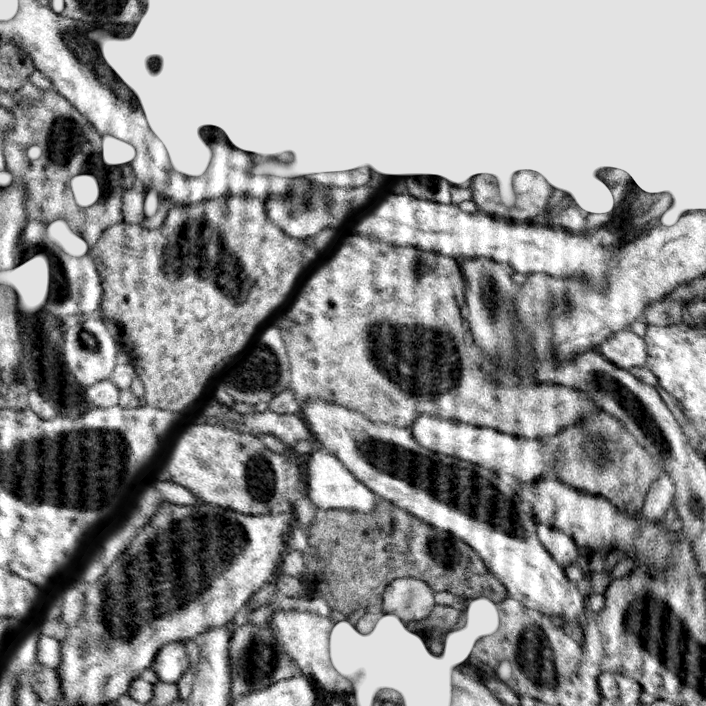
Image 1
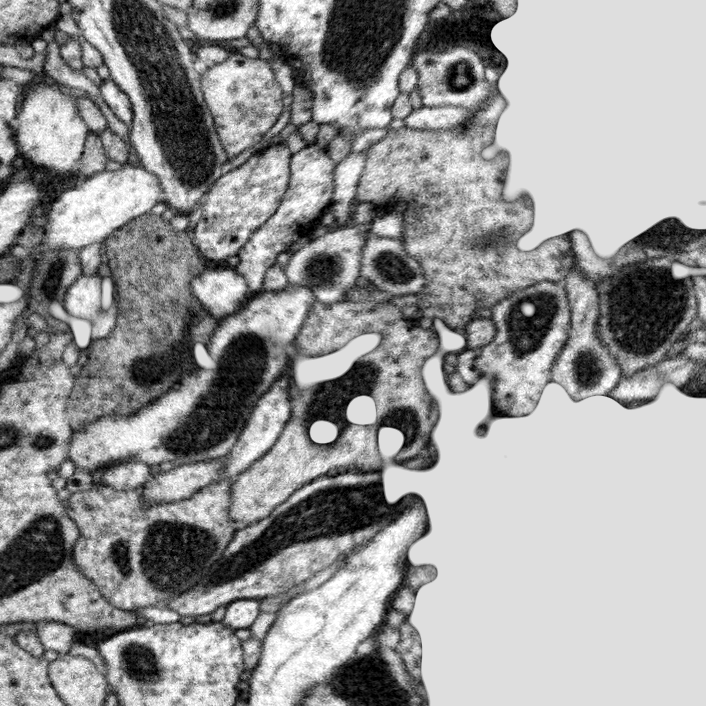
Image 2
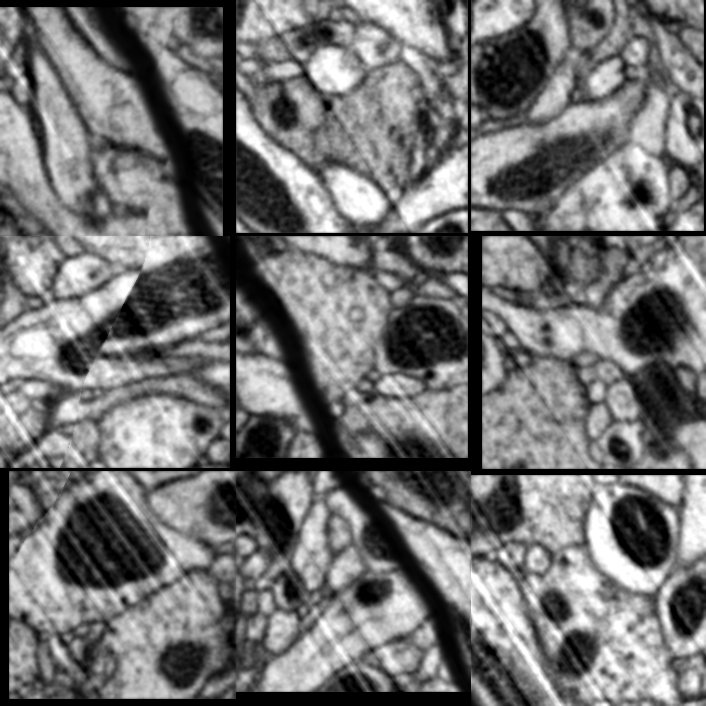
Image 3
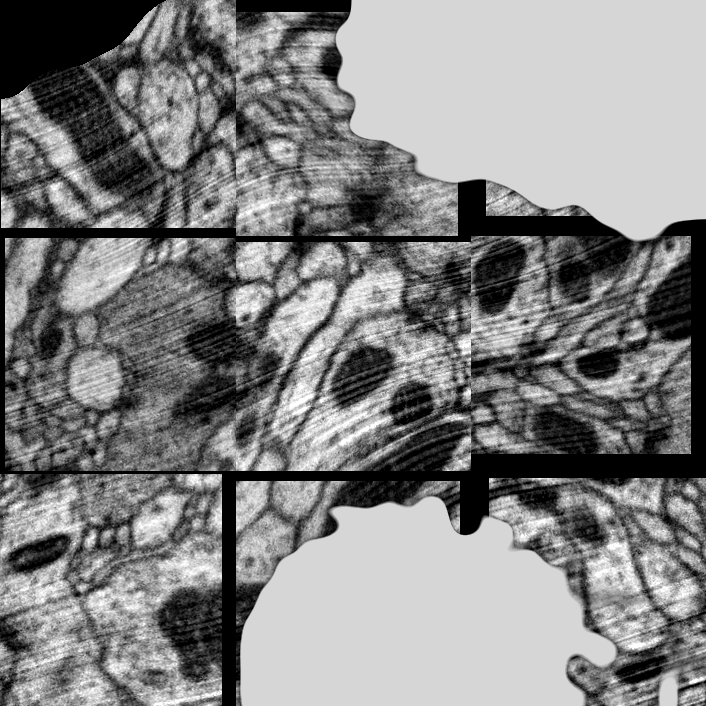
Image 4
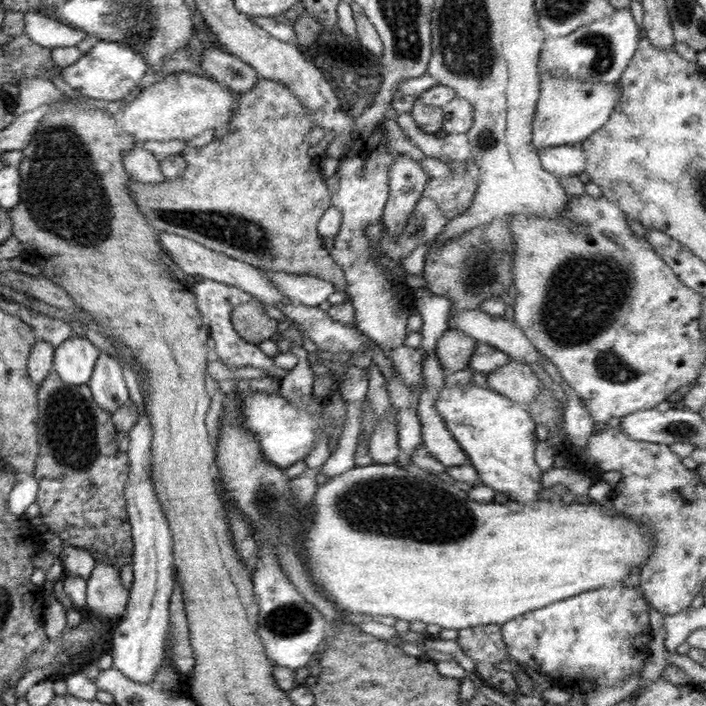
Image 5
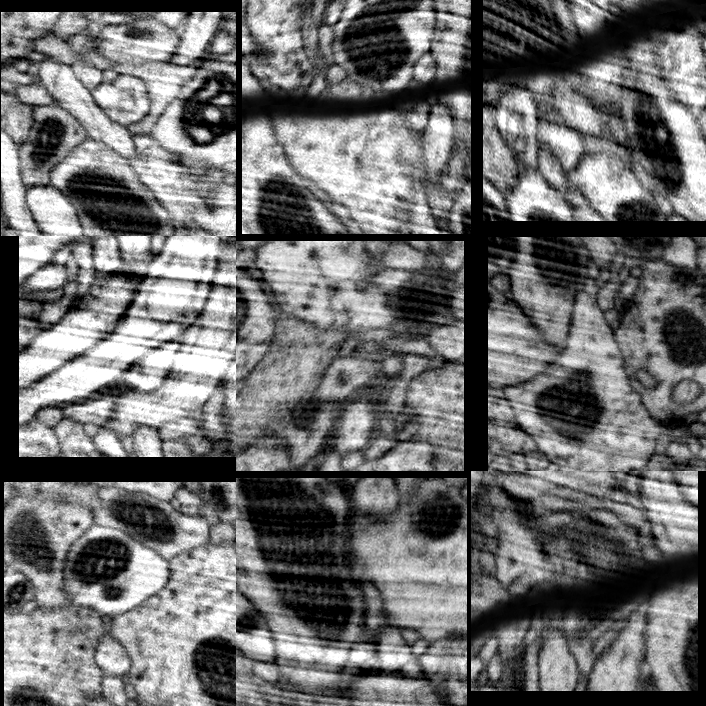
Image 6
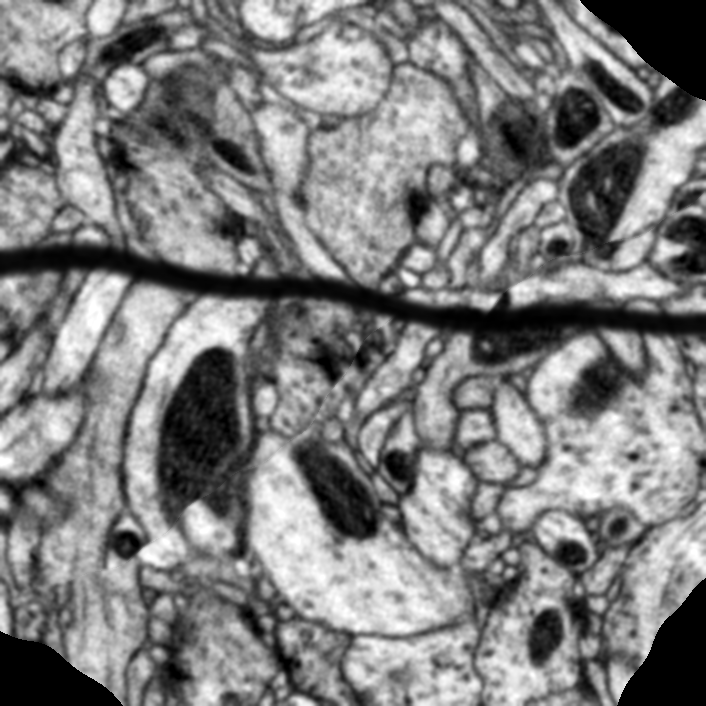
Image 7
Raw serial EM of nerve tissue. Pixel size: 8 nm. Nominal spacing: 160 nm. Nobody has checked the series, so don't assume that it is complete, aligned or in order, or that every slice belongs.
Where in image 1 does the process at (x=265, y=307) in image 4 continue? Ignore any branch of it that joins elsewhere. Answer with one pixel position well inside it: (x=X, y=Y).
(x=331, y=484)

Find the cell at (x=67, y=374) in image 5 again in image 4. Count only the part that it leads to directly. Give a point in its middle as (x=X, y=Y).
(x=95, y=380)

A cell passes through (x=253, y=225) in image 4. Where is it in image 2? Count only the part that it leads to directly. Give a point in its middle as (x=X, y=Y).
(x=301, y=208)

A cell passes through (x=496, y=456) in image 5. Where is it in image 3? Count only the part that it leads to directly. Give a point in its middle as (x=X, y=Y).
(x=219, y=503)

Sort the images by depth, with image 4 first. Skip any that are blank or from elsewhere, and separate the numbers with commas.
4, 2, 1, 3, 6, 7, 5

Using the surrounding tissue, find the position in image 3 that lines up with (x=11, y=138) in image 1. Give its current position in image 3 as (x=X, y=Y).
(x=645, y=650)

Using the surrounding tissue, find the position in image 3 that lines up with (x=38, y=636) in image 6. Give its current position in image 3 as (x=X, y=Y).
(x=555, y=479)

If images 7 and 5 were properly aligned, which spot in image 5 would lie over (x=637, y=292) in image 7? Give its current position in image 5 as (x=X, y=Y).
(x=545, y=141)

